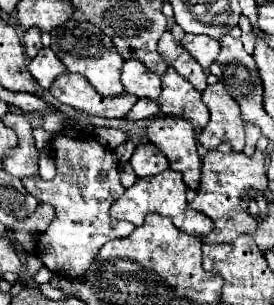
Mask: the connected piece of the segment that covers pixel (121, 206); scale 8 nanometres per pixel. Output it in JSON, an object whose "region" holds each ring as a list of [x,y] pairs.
{"region":[[[164,170],[164,174],[156,174],[152,178],[138,178],[136,184],[132,188],[126,190],[126,194],[122,194],[110,208],[110,216],[116,220],[128,220],[134,226],[140,226],[144,222],[144,216],[148,212],[156,212],[160,216],[168,216],[176,228],[180,228],[182,232],[188,234],[196,234],[196,236],[204,236],[214,228],[214,222],[210,218],[204,218],[204,214],[188,208],[186,202],[186,186],[182,182],[182,174],[174,172],[174,170]]]}

